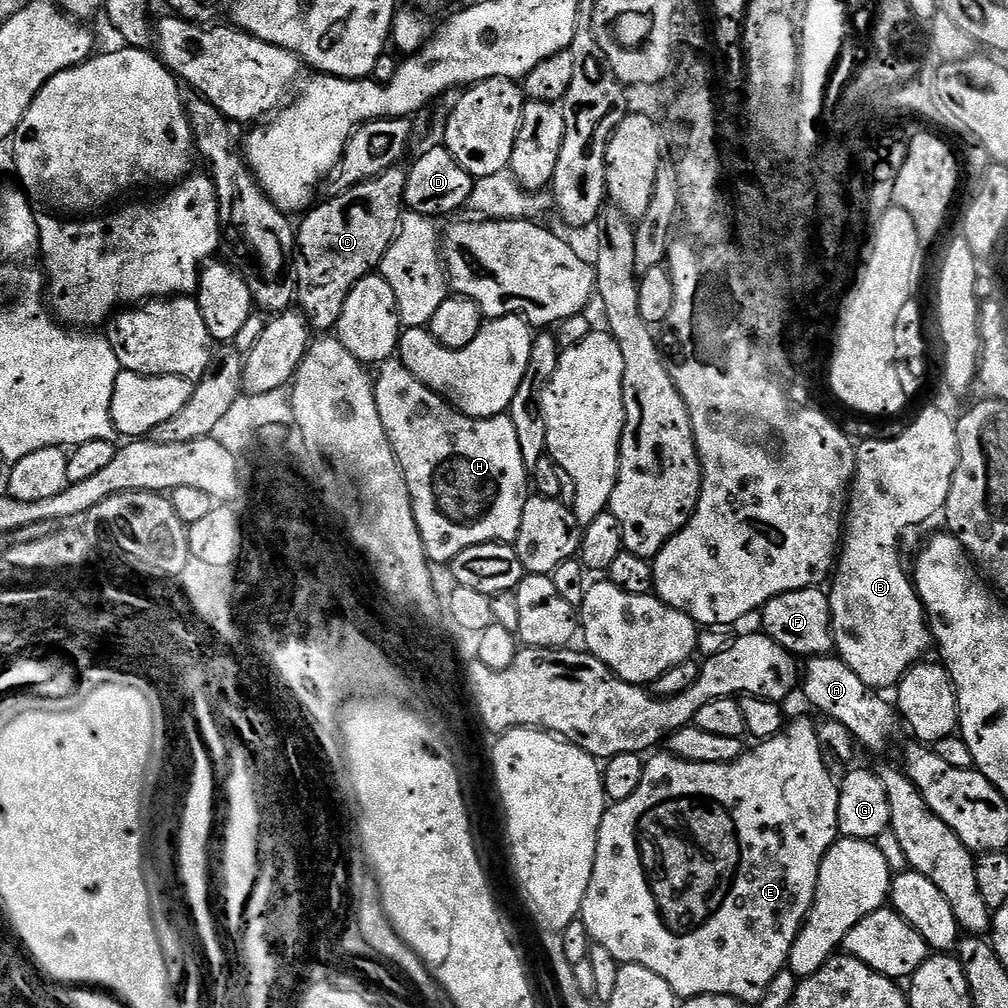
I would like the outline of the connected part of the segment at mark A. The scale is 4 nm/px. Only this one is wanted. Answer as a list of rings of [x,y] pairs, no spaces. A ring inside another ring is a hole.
[[[839,655],[813,656],[802,668],[802,692],[804,696],[817,708],[821,717],[842,722],[846,730],[855,738],[857,745],[880,752],[892,740],[898,724],[898,712],[891,703],[883,700],[881,693],[866,686],[850,666],[840,659]]]

